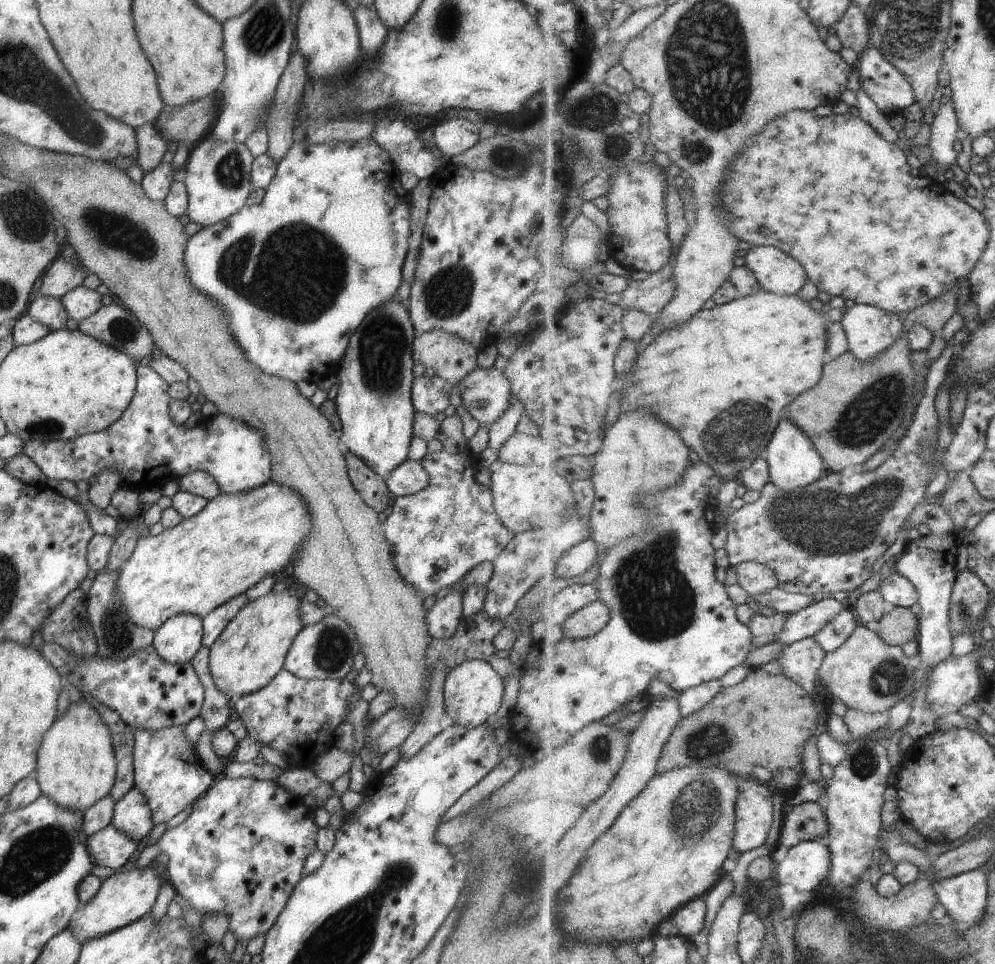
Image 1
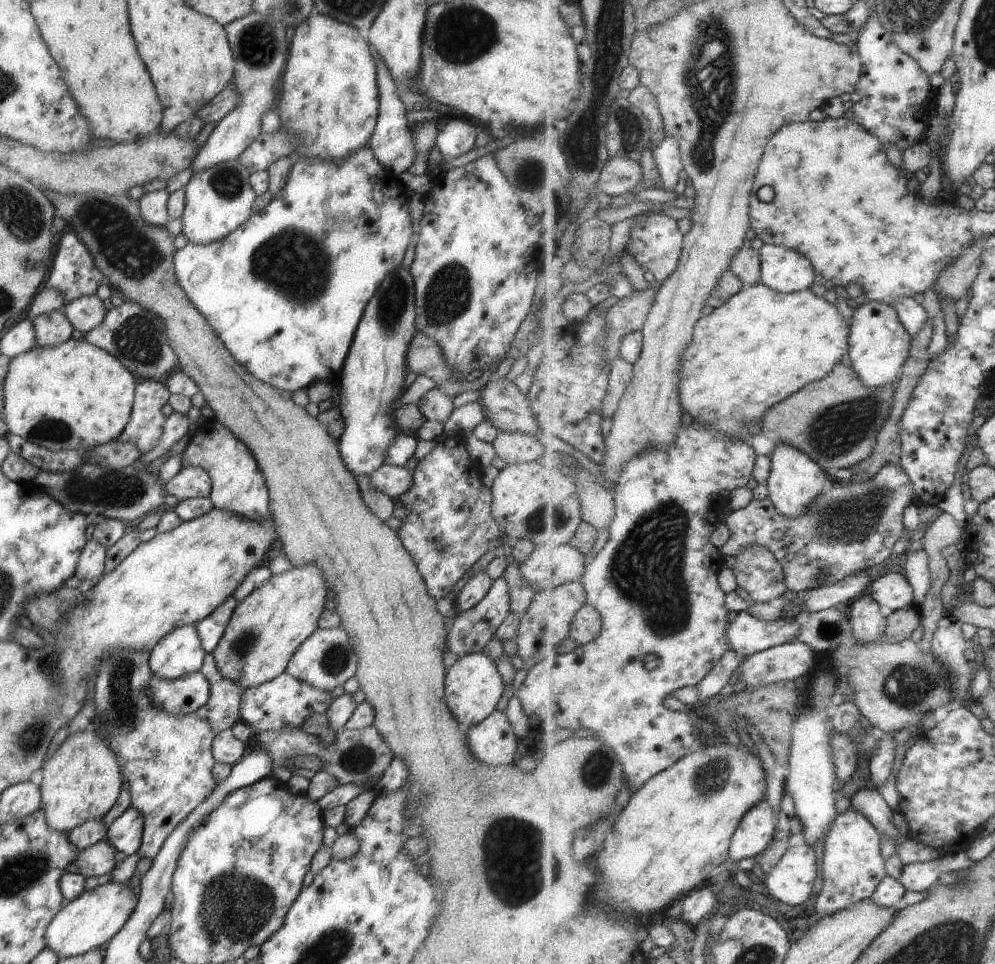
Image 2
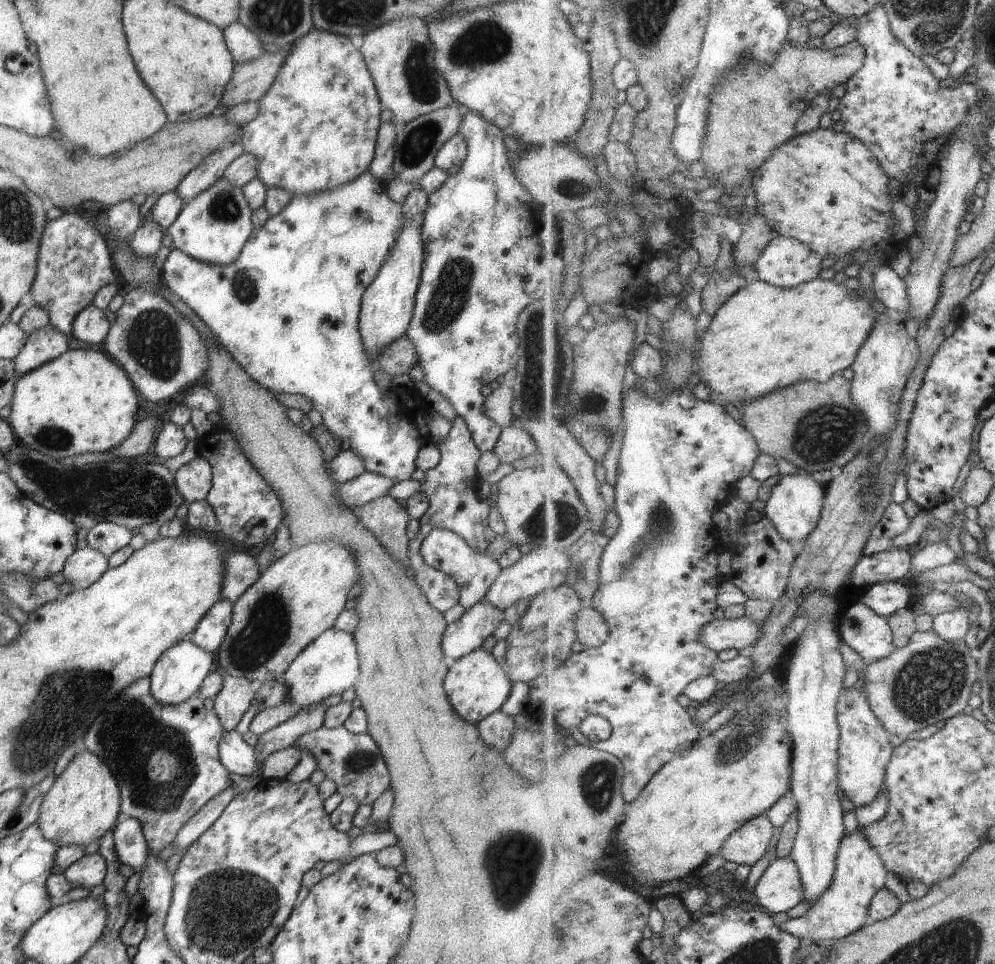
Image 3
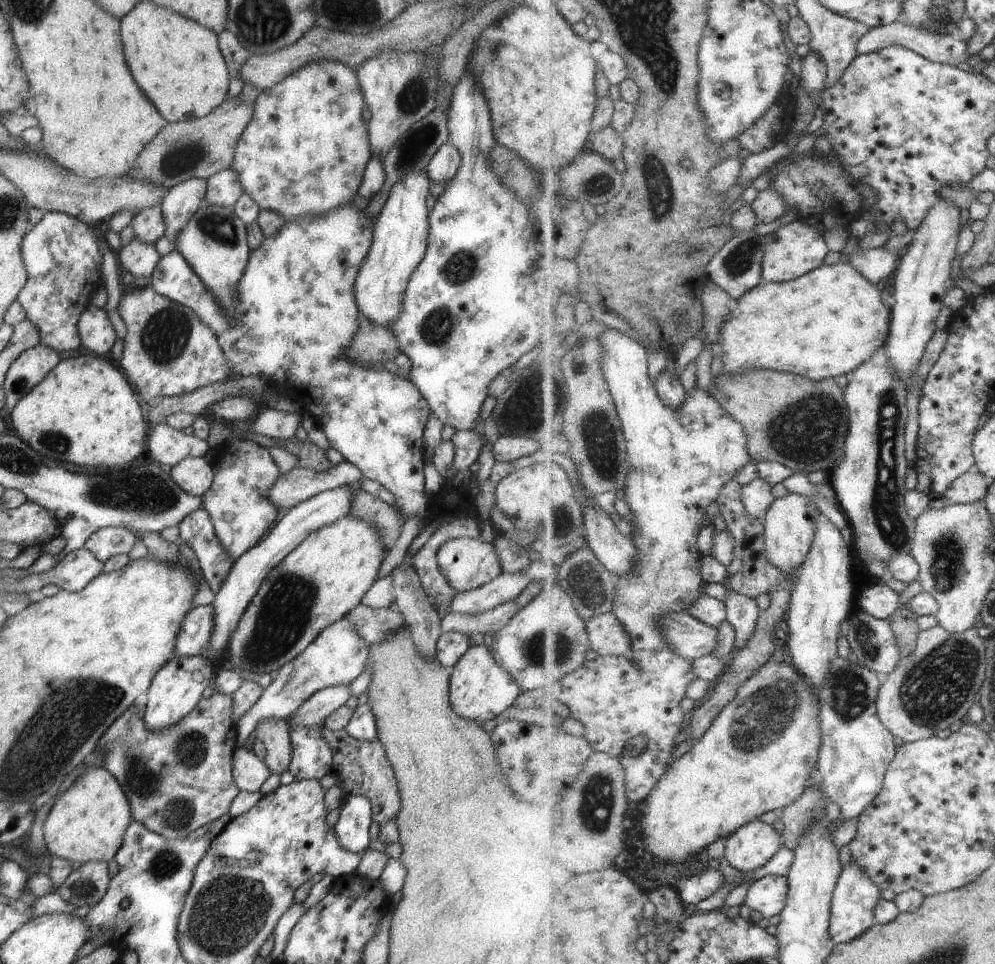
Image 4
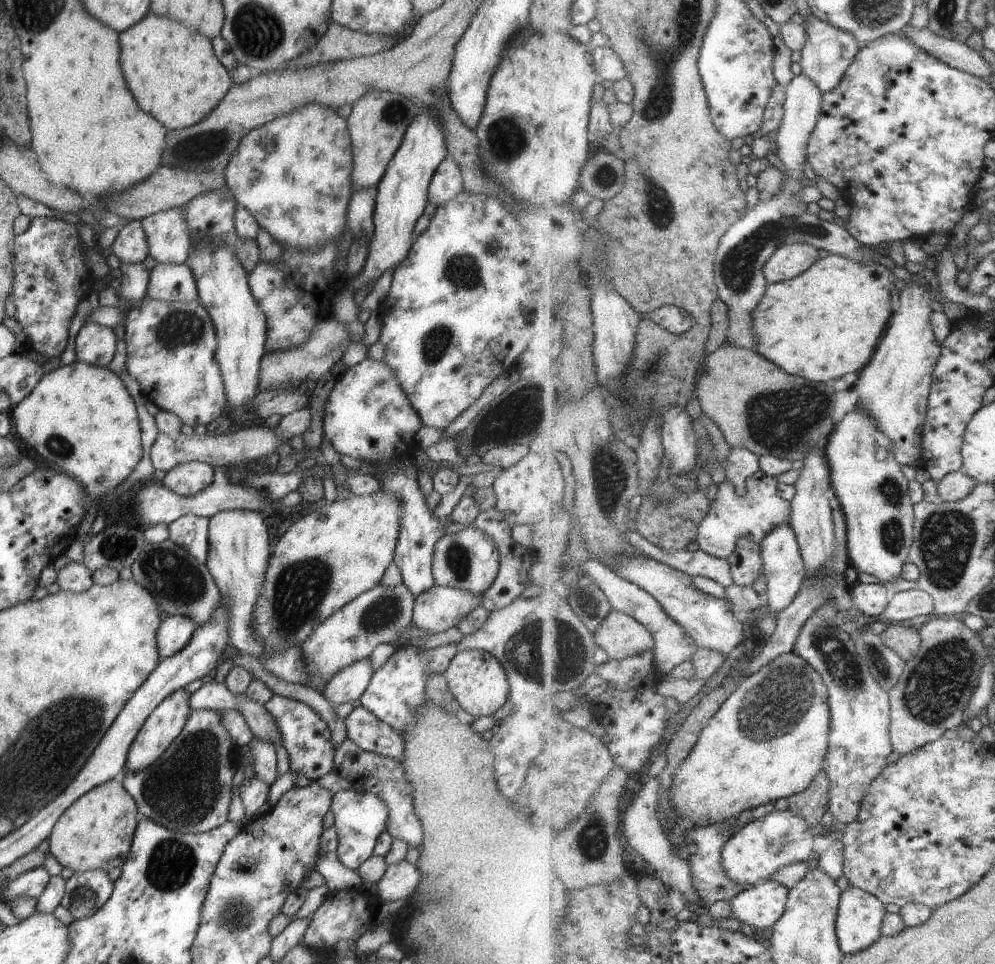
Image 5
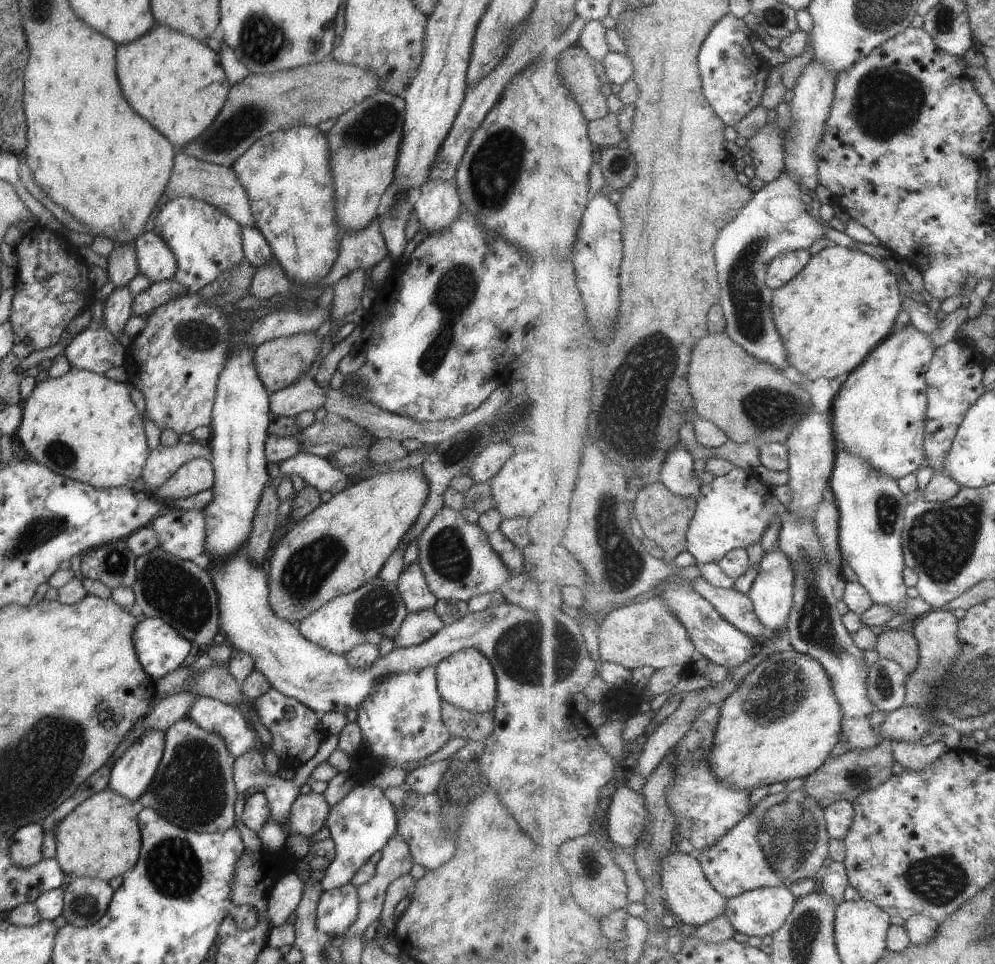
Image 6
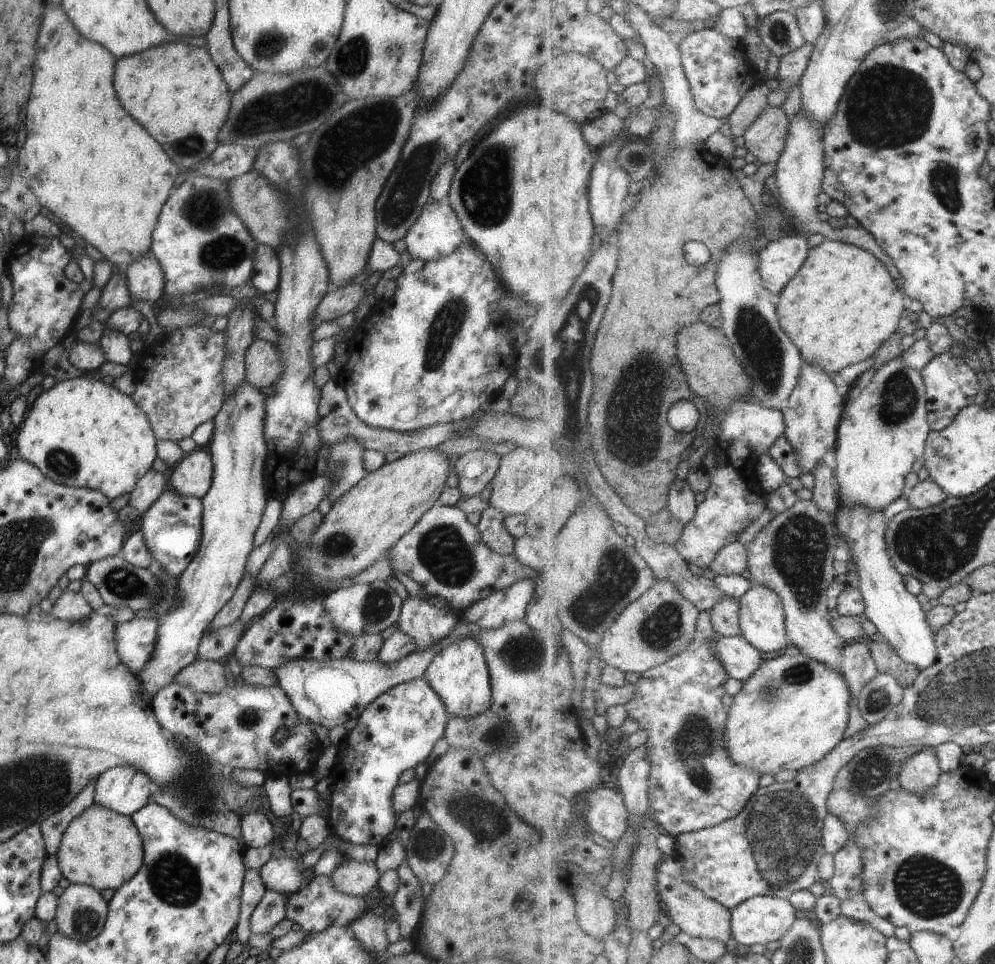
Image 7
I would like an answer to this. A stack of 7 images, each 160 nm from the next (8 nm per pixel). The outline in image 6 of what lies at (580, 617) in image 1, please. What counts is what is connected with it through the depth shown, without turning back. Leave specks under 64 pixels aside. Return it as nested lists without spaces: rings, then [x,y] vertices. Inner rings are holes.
[[[658,596],[645,597],[615,608],[602,618],[598,634],[601,660],[620,664],[629,670],[647,666],[658,671],[667,667],[685,666],[693,660],[696,653],[696,647],[686,627]]]

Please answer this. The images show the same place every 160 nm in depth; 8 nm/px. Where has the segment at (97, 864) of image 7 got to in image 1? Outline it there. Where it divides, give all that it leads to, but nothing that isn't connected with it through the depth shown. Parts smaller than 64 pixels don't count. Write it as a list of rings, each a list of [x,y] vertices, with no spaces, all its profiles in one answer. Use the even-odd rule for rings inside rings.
[[[81,699],[80,701],[69,703],[65,712],[59,716],[59,718],[56,718],[51,723],[51,726],[45,731],[36,752],[36,768],[33,770],[33,776],[43,795],[47,795],[53,802],[56,802],[56,805],[69,807],[77,811],[83,811],[88,806],[91,806],[99,797],[109,793],[115,776],[115,755],[111,742],[110,730],[105,723],[101,722],[100,714],[97,714],[97,711],[87,701]]]

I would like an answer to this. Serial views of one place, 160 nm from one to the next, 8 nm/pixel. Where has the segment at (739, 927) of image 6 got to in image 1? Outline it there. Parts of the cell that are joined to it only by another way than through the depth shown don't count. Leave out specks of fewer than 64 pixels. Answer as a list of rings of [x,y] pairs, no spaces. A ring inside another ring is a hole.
[[[803,841],[786,852],[774,876],[779,884],[790,884],[799,892],[813,892],[831,869],[829,846],[817,841]]]

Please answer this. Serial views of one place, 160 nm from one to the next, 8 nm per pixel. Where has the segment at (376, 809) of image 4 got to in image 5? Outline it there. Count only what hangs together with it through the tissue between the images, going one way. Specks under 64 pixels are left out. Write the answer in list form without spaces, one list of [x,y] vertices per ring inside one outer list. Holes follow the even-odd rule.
[[[347,738],[341,742],[341,746],[334,751],[333,770],[331,771],[337,776],[349,780],[351,788],[356,792],[369,792],[379,796],[385,806],[387,806],[387,818],[385,818],[385,832],[381,832],[377,836],[377,842],[373,848],[377,856],[383,857],[390,848],[393,840],[401,840],[407,846],[419,848],[421,842],[421,828],[417,824],[417,818],[413,816],[411,810],[411,788],[405,782],[405,774],[398,760],[381,757],[374,753],[363,752],[359,746],[355,746],[353,742]]]

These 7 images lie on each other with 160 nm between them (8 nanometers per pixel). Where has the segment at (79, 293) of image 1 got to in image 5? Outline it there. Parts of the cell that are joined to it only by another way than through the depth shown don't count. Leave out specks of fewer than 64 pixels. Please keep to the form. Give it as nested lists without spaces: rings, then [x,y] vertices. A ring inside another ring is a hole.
[[[85,321],[74,339],[75,361],[107,367],[115,354],[115,344],[112,328]]]

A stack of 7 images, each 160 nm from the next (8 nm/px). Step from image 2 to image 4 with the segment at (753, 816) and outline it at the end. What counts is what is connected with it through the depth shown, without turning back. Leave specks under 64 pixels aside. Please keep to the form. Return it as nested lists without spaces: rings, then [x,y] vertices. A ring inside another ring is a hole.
[[[757,819],[735,831],[728,839],[724,858],[741,873],[765,866],[782,847],[782,835],[772,825]]]

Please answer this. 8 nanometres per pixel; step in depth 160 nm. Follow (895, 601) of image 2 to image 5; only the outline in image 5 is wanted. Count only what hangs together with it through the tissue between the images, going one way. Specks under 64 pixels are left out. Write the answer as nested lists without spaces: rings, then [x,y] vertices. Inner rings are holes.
[[[851,581],[847,589],[852,597],[853,606],[868,620],[881,619],[892,597],[888,588],[879,583],[861,584]]]

